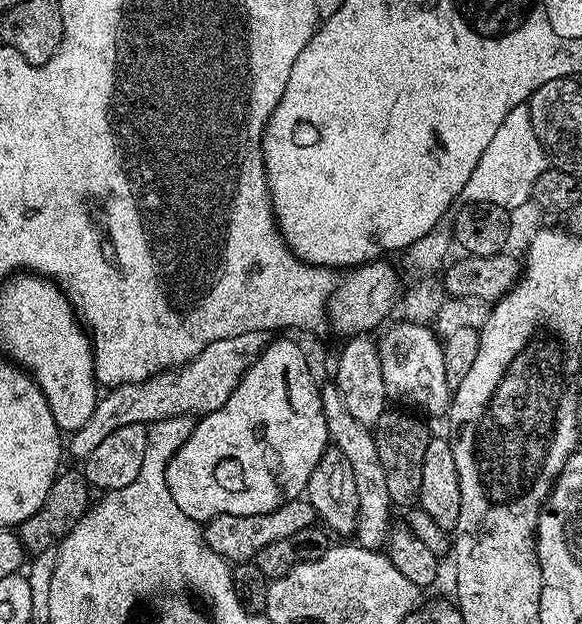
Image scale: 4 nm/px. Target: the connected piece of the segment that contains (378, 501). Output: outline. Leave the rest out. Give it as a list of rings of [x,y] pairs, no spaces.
[[[333,381],[321,387],[321,408],[323,417],[327,421],[330,440],[341,453],[346,454],[347,461],[354,470],[355,493],[358,494],[359,502],[359,517],[354,531],[356,542],[358,546],[380,550],[388,540],[393,506],[387,488],[387,477],[384,476],[383,465],[380,464],[379,451],[375,446],[372,430],[349,414],[343,394]]]

